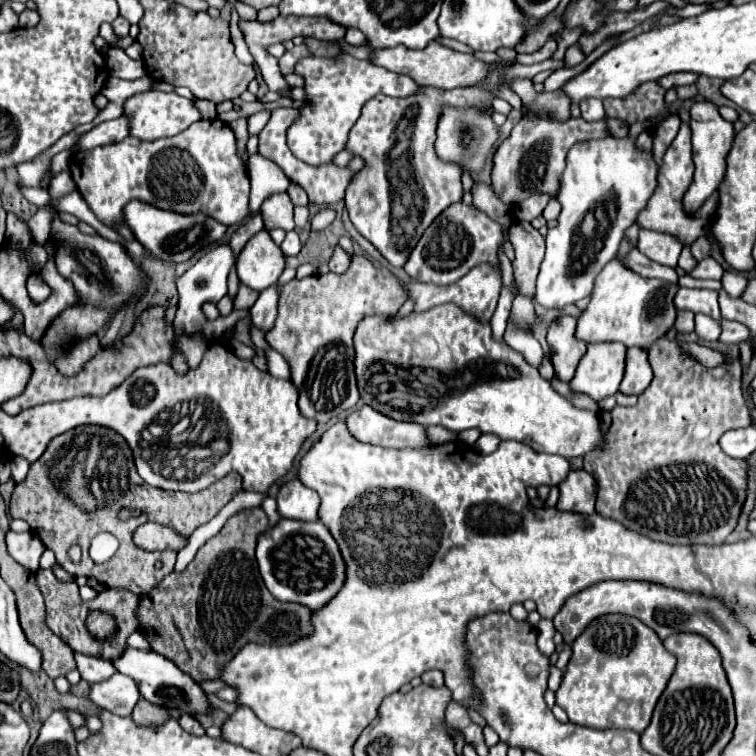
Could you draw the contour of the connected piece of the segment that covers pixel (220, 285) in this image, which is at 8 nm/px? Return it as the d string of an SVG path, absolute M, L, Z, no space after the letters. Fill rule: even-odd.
M219 244L211 252L203 254L195 266L191 266L181 278L177 278L179 290L179 310L175 316L177 332L201 332L207 338L219 338L227 328L234 328L237 321L249 315L248 310L234 310L229 316L219 317L215 322L207 322L201 306L205 302L219 302L227 294L227 278L235 264L235 254L229 244Z

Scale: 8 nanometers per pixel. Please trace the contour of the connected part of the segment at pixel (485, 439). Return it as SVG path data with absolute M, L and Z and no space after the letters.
M481 434L476 446L482 454L490 454L497 449L500 441L500 438L493 434Z

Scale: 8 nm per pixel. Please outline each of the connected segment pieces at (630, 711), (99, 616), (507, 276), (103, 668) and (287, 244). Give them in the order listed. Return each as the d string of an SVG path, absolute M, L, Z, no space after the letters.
M607 614L593 620L571 648L573 654L557 690L557 704L567 712L569 722L589 728L627 728L641 734L677 664L659 636L637 618Z
M91 612L89 616L89 630L97 638L109 638L109 634L115 630L113 616L107 616L105 612Z
M503 244L499 246L499 260L501 260L501 274L503 274L503 280L505 280L505 284L513 290L513 286L511 286L511 282L513 282L513 272L511 272L511 268L509 268L509 260L507 260L507 256L503 254Z
M75 652L75 664L77 664L81 678L87 680L89 684L103 682L117 672L113 668L111 660L105 660L105 658L99 658L99 656L87 656L87 654L79 654L79 652Z
M295 230L287 232L287 236L285 236L281 248L283 248L283 250L287 248L287 254L293 254L293 256L295 256L295 254L299 252L299 246L301 246L301 242L299 242L299 234L297 234Z

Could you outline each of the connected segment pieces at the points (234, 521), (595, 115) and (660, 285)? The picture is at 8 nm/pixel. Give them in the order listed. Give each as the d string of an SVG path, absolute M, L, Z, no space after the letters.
M249 508L235 514L233 518L227 520L223 530L215 538L207 540L197 550L193 562L183 572L169 574L161 584L157 584L157 588L153 588L153 592L139 596L137 620L139 620L139 628L143 628L143 634L151 650L175 662L193 680L219 678L221 666L229 662L249 642L289 644L303 636L309 636L309 632L313 630L309 608L301 604L275 600L263 584L255 560L255 544L257 544L257 536L267 528L269 528L269 520L261 508Z
M581 100L581 118L587 122L596 122L606 117L601 100Z
M611 260L595 278L591 302L579 316L575 336L585 344L621 342L625 348L639 346L649 350L651 344L665 338L667 332L673 330L677 318L673 296L677 294L677 288L677 284L663 280L647 280L627 270L619 260Z

